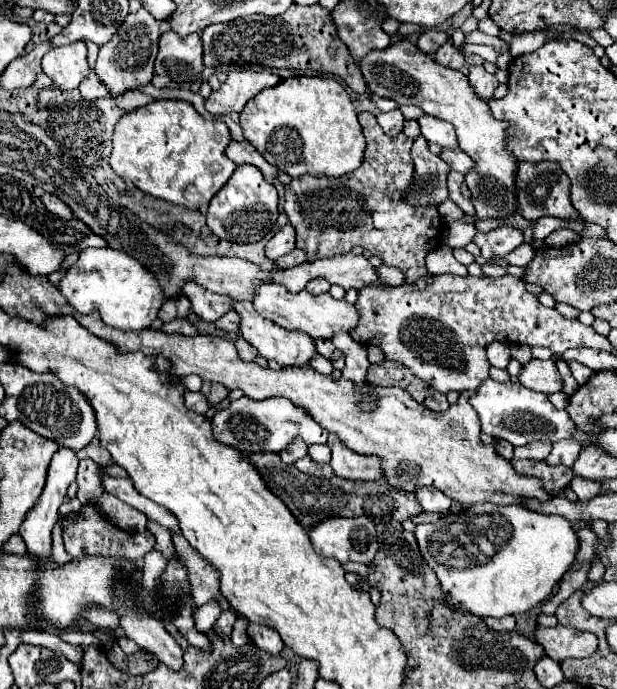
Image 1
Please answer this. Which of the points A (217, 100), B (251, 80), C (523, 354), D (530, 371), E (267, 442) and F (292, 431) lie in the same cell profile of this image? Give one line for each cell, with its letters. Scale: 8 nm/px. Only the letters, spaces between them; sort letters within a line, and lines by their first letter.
A B
C
D
E F

